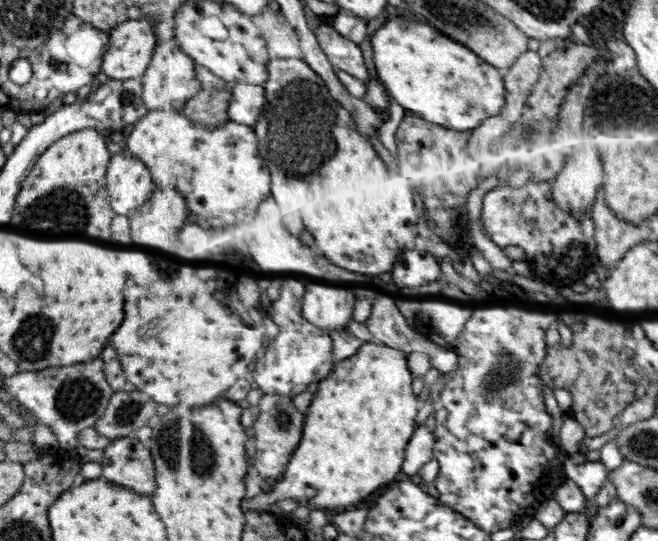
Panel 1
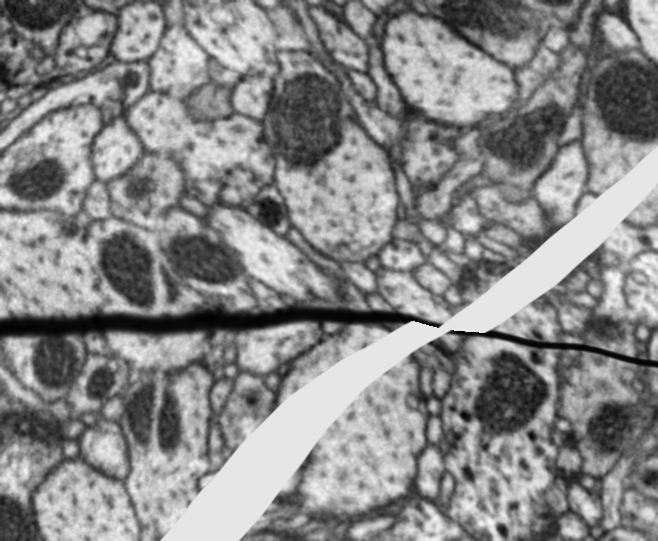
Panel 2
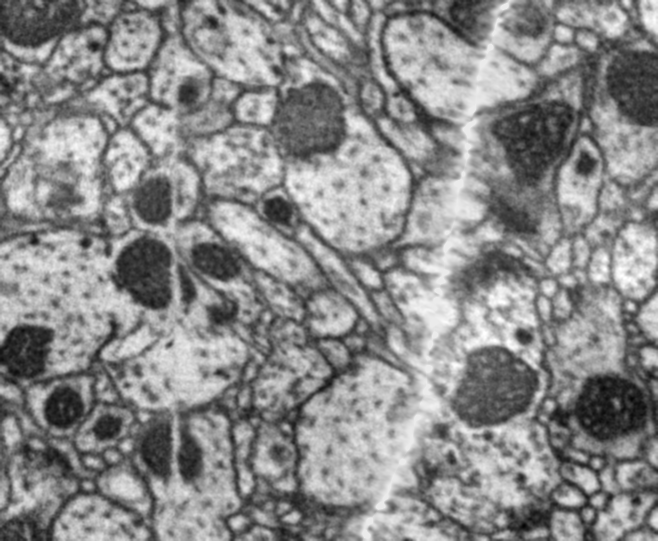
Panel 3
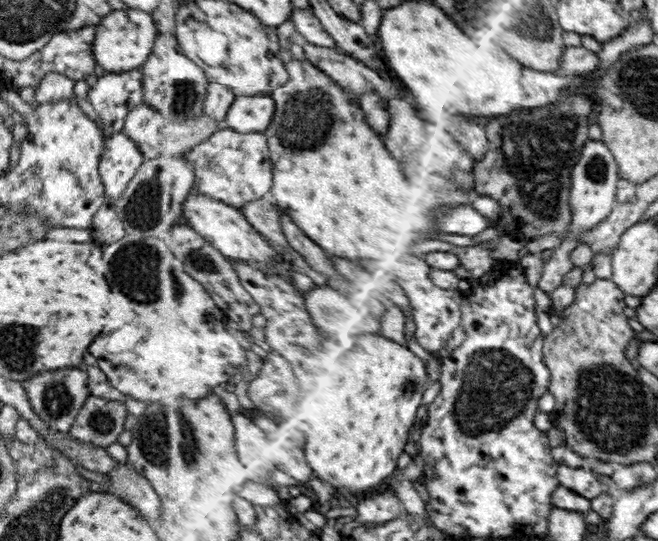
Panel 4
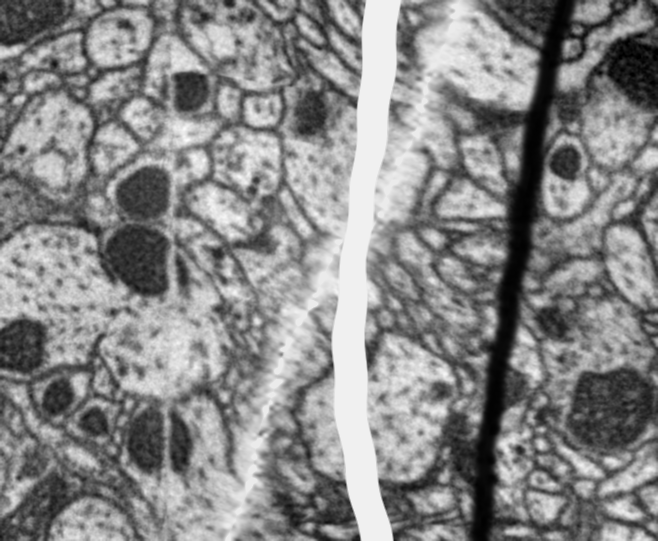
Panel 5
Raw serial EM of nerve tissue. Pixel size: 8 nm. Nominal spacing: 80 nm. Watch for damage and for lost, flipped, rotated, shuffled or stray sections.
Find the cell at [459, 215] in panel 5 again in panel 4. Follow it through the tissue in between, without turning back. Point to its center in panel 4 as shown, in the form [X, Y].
[460, 220]

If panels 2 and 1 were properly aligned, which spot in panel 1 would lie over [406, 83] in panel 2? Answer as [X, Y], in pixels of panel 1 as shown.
[401, 86]

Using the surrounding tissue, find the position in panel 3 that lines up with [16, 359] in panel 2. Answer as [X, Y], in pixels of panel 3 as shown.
[27, 409]

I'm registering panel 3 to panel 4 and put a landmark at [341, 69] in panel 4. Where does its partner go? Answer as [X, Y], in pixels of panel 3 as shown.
[346, 71]

